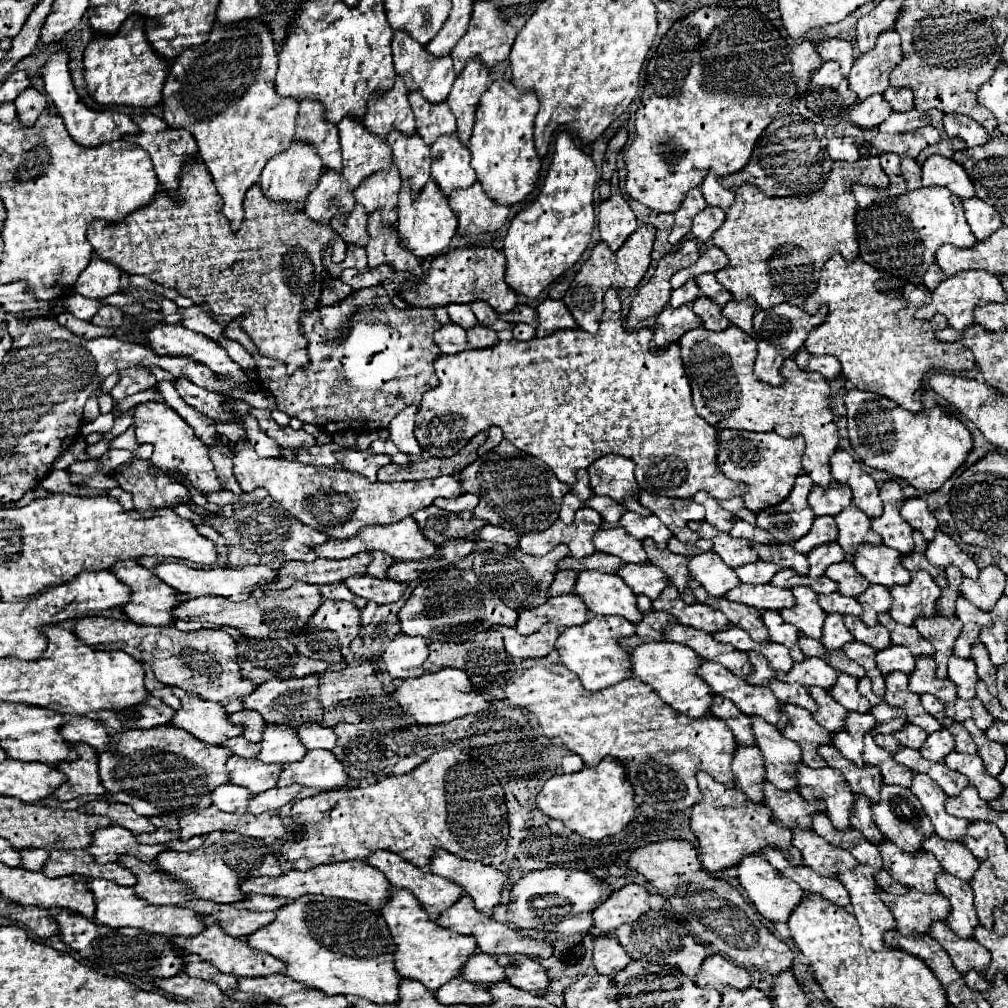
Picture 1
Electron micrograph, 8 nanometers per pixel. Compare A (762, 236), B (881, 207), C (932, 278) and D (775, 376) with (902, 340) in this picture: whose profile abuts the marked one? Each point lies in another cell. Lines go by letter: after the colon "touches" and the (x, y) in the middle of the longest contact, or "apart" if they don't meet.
A: touches (821, 271)
B: touches (889, 273)
C: touches (926, 287)
D: touches (815, 325)

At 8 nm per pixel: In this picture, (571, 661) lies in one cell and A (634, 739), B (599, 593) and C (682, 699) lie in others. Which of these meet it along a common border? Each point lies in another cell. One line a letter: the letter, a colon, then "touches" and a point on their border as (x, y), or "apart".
A: touches (583, 685)
B: touches (616, 615)
C: touches (630, 663)

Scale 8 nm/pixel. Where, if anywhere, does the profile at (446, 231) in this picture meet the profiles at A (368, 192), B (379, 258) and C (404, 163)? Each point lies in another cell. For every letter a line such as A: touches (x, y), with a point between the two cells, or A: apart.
A: touches (397, 204)
B: touches (404, 245)
C: touches (418, 192)

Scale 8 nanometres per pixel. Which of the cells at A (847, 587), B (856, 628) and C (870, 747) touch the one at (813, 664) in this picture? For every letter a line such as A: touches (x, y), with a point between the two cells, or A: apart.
A: apart
B: apart
C: apart

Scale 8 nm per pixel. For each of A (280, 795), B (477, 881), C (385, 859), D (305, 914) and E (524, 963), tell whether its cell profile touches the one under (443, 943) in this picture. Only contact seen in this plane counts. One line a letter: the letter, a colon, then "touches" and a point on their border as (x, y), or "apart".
A: apart
B: apart
C: touches (417, 900)
D: touches (393, 942)
E: apart

